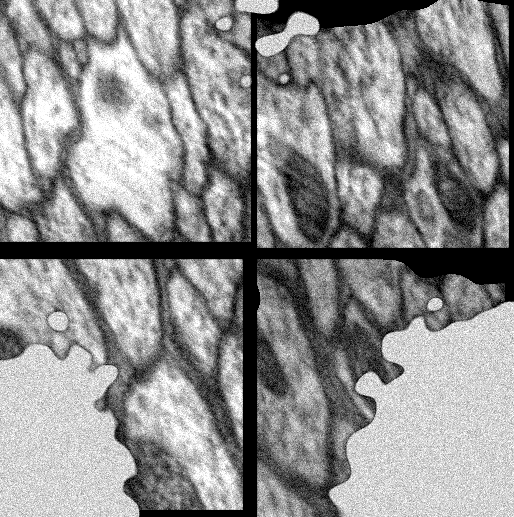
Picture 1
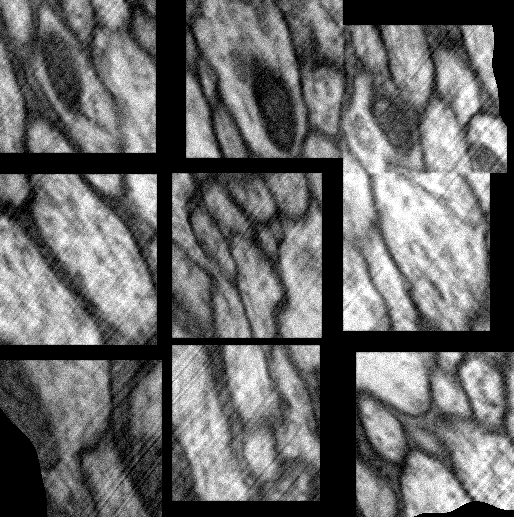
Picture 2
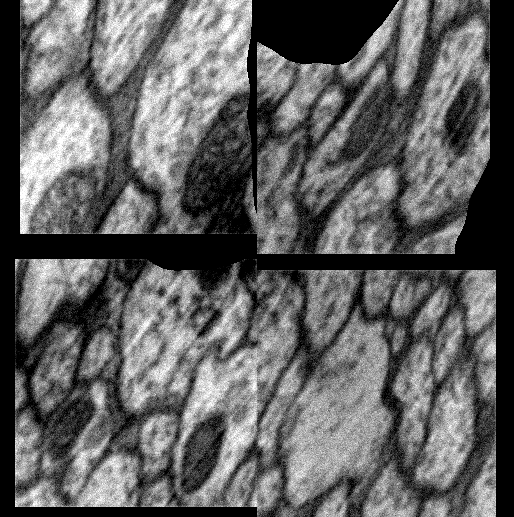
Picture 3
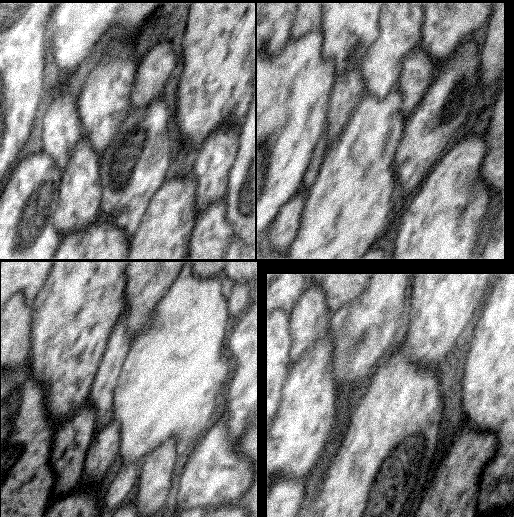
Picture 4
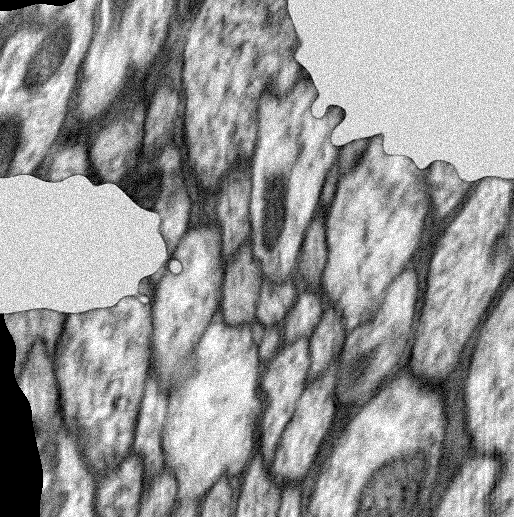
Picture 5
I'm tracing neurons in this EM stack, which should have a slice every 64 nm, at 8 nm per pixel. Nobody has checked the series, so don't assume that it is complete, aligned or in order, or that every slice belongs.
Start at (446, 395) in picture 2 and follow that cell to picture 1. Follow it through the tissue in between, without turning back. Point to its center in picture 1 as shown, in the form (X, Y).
(191, 220)

